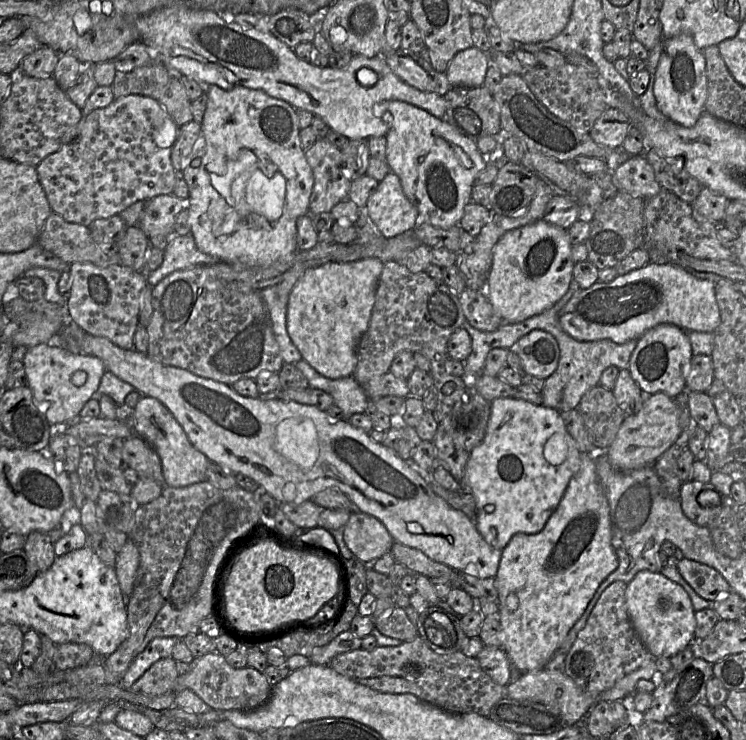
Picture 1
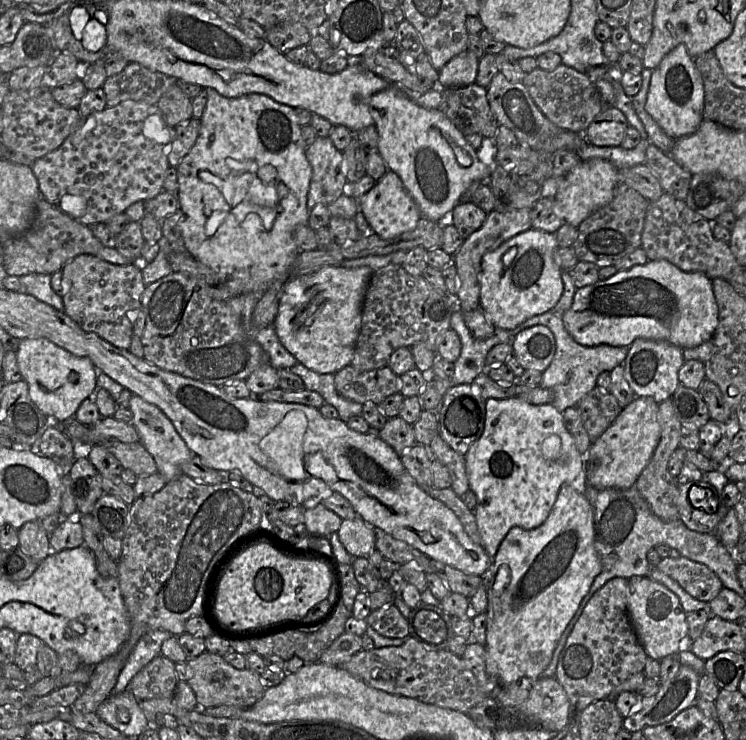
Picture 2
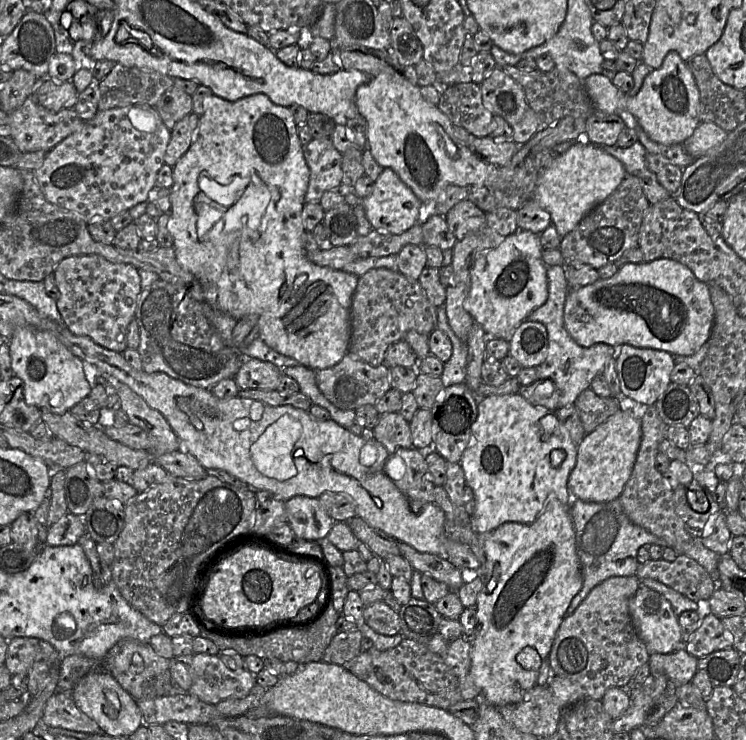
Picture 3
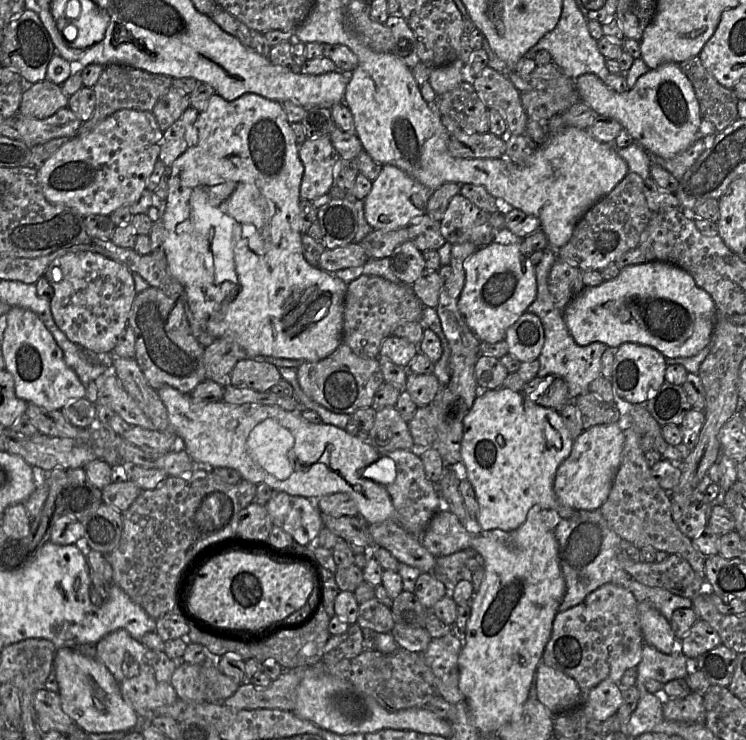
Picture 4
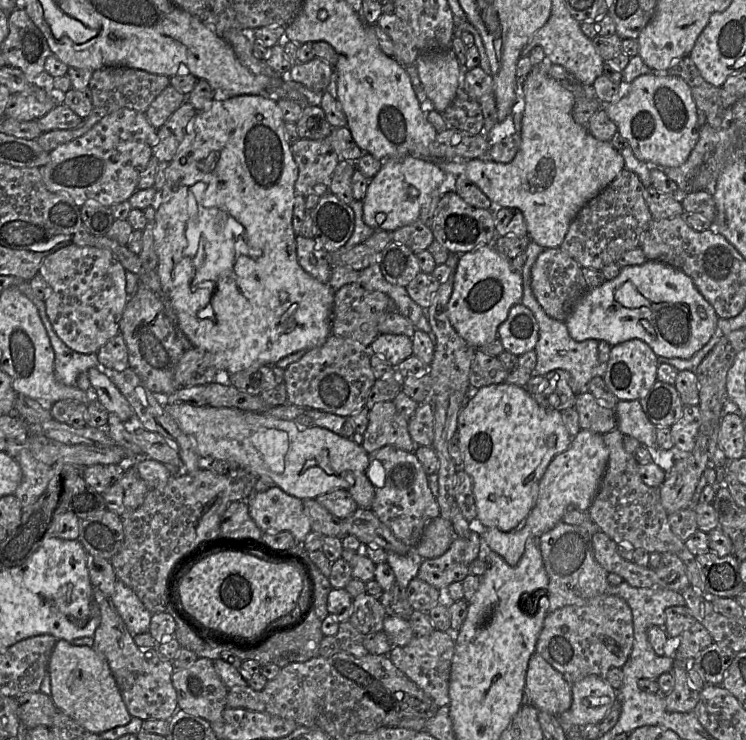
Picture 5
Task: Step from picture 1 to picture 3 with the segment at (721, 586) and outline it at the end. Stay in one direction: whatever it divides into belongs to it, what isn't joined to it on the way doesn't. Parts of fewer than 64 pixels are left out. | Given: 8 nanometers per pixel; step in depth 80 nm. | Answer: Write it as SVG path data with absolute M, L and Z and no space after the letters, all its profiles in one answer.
M678 555L673 561L649 560L639 564L635 576L656 580L702 604L719 588L707 570L686 555Z

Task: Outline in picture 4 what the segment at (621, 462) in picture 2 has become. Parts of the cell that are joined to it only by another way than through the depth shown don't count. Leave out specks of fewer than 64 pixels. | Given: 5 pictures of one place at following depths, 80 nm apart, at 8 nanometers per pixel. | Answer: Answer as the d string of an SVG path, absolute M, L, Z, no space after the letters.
M618 422L584 430L573 441L569 457L555 474L553 489L559 501L576 510L599 510L607 500L619 470L624 444L624 431Z

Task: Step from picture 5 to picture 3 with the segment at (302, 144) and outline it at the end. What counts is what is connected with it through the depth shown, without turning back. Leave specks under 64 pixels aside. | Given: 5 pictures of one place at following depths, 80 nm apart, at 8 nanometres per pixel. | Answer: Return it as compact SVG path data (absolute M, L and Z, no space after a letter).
M329 137L312 139L303 154L310 170L306 202L319 203L325 192L342 188L342 154Z

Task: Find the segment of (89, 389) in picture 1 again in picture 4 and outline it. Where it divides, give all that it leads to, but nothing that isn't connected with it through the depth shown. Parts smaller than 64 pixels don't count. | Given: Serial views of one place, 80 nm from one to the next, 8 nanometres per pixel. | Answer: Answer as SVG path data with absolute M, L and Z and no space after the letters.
M14 306L5 314L5 320L2 339L5 370L13 376L15 394L19 399L60 411L67 402L86 397L85 386L65 363L63 351L34 312Z

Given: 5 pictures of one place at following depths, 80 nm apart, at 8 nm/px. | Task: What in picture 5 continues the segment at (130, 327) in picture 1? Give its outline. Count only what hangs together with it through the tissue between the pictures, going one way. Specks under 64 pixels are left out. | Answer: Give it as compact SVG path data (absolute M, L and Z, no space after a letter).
M66 245L43 259L38 274L51 288L51 294L45 301L49 320L68 347L83 354L97 353L119 334L120 320L129 295L126 270L109 250Z

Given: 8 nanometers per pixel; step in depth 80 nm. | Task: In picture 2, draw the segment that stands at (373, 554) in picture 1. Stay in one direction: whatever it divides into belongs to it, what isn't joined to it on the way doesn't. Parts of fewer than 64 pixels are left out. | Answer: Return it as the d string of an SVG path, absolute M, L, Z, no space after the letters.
M360 517L342 520L337 531L339 540L353 557L367 557L375 549L375 528Z

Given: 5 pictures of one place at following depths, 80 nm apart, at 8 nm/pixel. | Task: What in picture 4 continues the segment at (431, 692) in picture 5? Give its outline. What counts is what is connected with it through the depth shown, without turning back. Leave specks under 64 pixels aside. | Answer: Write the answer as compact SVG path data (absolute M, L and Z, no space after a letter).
M450 633L440 638L433 638L424 652L416 652L422 653L425 663L434 673L440 697L452 705L465 701L465 696L459 689L458 659L462 647L463 642L458 636Z

